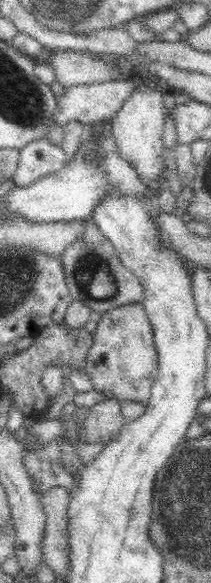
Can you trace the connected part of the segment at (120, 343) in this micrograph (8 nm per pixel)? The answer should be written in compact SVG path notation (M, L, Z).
M131 305L102 314L96 330L92 333L93 345L88 349L81 370L90 377L93 390L100 392L104 399L114 398L122 402L138 402L146 406L159 371L159 360L154 331L143 306Z

